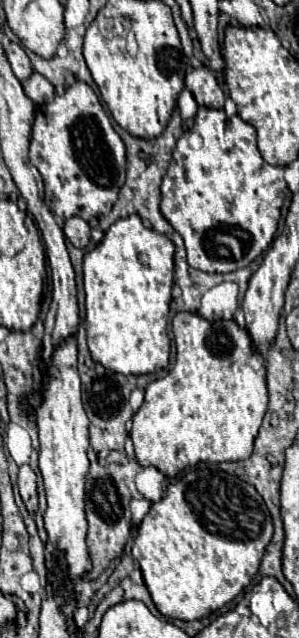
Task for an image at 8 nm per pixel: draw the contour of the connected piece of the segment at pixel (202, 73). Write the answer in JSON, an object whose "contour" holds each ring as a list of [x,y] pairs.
{"contour":[[[198,67],[192,69],[186,75],[186,87],[192,91],[196,103],[200,107],[210,107],[210,109],[224,109],[224,89],[216,81],[216,77],[210,73],[208,67]]]}

